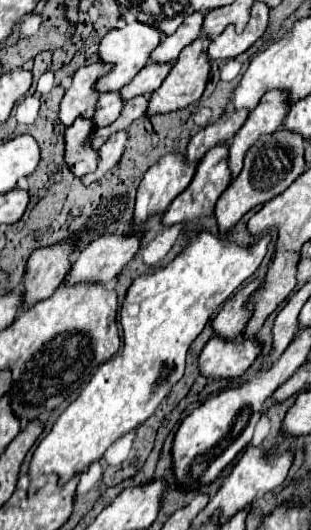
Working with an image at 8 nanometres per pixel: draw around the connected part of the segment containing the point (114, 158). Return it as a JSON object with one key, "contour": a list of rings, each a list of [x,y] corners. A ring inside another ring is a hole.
{"contour":[[[121,130],[109,136],[109,140],[103,144],[103,148],[99,148],[99,166],[93,174],[87,174],[83,180],[83,184],[91,184],[95,180],[99,180],[105,172],[109,172],[113,166],[117,166],[117,162],[121,160],[125,146],[129,142],[129,132]]]}

